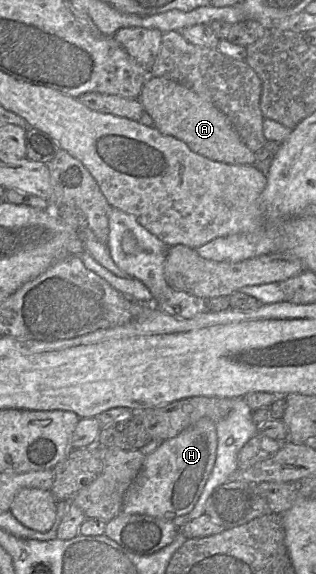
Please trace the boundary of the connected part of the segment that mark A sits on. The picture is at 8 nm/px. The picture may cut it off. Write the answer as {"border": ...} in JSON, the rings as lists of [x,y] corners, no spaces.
{"border":[[[150,76],[138,100],[164,135],[183,141],[191,151],[212,161],[231,165],[255,165],[257,160],[242,141],[229,119],[207,98],[188,87],[164,77]]]}

